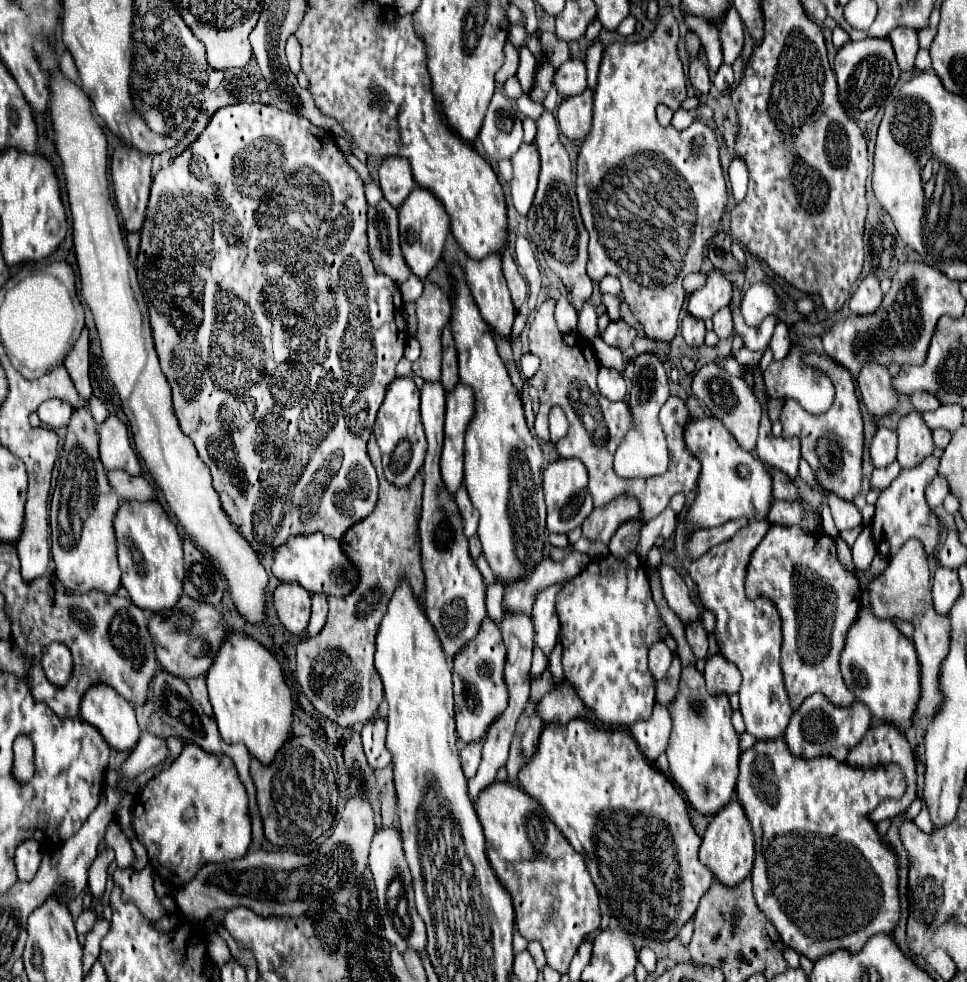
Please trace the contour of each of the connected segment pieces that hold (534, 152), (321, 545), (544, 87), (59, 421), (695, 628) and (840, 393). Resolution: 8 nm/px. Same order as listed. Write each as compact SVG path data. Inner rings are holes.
M534 143L520 145L520 149L510 157L512 161L512 201L520 215L526 215L532 207L536 193L538 173L540 173L540 155Z
M324 533L292 535L276 551L276 557L272 563L272 573L280 581L290 581L290 583L302 585L310 593L324 593L324 595L336 595L336 597L348 595L360 581L360 571L348 559L348 555L342 551L340 541L334 537L326 537ZM352 573L354 573L354 583L352 583Z
M544 61L540 67L538 67L538 73L536 73L536 83L534 83L534 89L532 89L532 99L536 101L544 101L548 89L550 89L550 79L554 75L554 69L548 61Z
M50 399L42 401L40 407L36 409L42 425L50 429L64 429L68 425L68 419L72 415L72 407L60 399Z
M700 623L686 625L686 639L692 645L692 651L694 651L696 659L706 659L708 657L708 637L706 637Z
M808 351L802 355L802 363L824 371L834 385L834 403L822 415L812 415L802 409L796 399L784 399L780 411L782 437L798 437L802 447L802 457L808 461L816 479L830 491L834 491L840 499L852 501L860 491L862 479L862 449L864 449L864 423L860 413L860 401L856 395L854 379L838 361L820 355L816 351Z

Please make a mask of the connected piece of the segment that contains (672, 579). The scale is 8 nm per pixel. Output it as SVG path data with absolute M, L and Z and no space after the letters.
M660 565L658 571L660 571L660 579L662 579L664 599L670 608L683 623L698 621L700 619L698 607L691 599L682 575L668 565Z

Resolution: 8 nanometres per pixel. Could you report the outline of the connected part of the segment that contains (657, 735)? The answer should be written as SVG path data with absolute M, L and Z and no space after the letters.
M654 705L650 717L644 719L644 721L634 721L630 725L630 731L632 731L640 751L650 761L656 761L658 755L666 751L668 737L670 737L670 731L672 731L668 709L662 707L662 705Z

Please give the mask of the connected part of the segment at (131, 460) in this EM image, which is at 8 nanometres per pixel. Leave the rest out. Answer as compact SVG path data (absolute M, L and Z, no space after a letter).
M108 415L100 425L100 459L106 471L122 469L132 475L142 475L140 459L130 447L128 429L116 415Z

